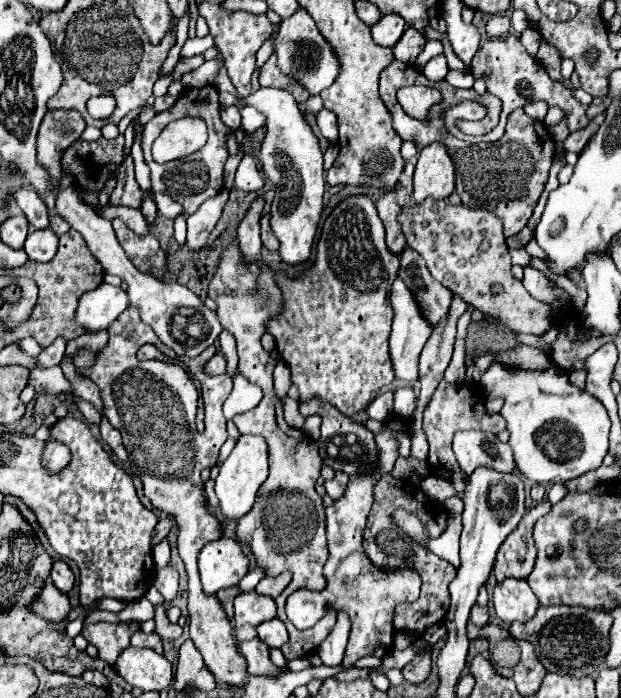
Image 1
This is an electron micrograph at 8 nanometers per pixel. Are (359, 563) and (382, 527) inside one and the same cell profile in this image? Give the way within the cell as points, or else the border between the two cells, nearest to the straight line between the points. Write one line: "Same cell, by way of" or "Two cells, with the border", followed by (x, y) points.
Two cells, with the border (373, 489), (373, 505), (368, 513), (366, 526), (363, 530), (364, 553), (376, 567), (393, 569), (404, 567)

